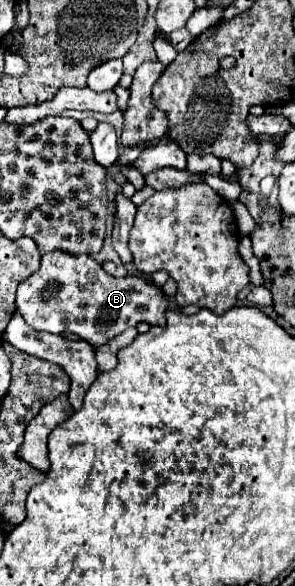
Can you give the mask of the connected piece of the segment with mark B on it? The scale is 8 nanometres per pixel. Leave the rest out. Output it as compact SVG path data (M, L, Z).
M62 250L44 254L40 270L20 282L16 290L16 312L24 316L26 324L52 334L78 334L92 346L102 346L138 322L166 324L166 306L168 298L162 294L162 288L146 278L132 274L114 278L92 256L62 254Z

